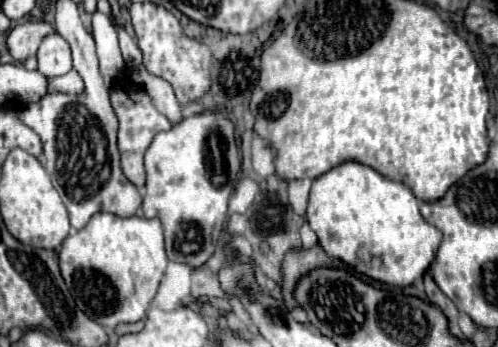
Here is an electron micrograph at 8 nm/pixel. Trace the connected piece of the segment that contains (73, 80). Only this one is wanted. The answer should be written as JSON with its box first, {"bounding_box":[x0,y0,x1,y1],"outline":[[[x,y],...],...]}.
{"bounding_box":[47,70,85,94],"outline":[[[75,70],[67,72],[65,76],[51,78],[47,88],[49,88],[49,92],[65,92],[65,94],[81,94],[85,90],[83,80]]]}

